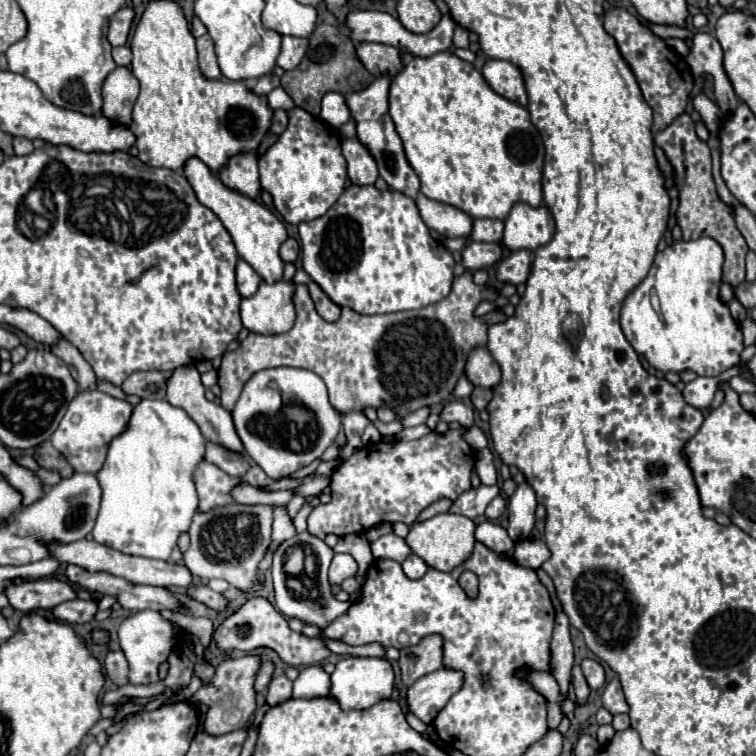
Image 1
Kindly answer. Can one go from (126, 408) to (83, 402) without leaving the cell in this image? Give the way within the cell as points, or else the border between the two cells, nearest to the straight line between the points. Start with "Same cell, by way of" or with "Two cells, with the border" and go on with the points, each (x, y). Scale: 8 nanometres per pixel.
Same cell, by way of (106, 413), (86, 412)

